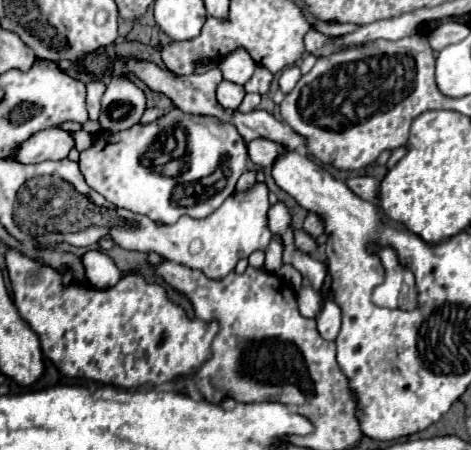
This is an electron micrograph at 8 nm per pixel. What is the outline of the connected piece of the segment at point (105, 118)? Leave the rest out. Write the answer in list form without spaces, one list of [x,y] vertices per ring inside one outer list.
[[[113,74],[107,82],[107,90],[101,98],[99,124],[103,130],[127,130],[141,122],[147,110],[147,100],[141,88],[137,88],[129,76]]]

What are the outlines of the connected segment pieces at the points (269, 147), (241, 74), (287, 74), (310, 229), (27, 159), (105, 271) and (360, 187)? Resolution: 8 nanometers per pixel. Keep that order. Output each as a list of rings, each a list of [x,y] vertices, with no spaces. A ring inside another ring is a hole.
[[[253,140],[253,142],[249,142],[247,150],[249,150],[249,158],[257,166],[267,168],[267,166],[273,166],[275,158],[279,158],[281,154],[287,152],[287,146],[283,146],[279,142],[271,142],[271,140]]]
[[[233,50],[231,54],[227,54],[219,62],[219,70],[223,72],[223,80],[235,82],[235,84],[245,84],[253,76],[255,68],[257,68],[257,64],[247,54],[247,50]]]
[[[287,66],[281,72],[281,76],[279,76],[279,88],[281,88],[281,92],[283,94],[291,92],[295,88],[295,84],[299,82],[299,78],[301,78],[301,70],[297,66]]]
[[[307,214],[305,222],[303,222],[303,230],[305,230],[309,236],[317,238],[319,234],[323,234],[323,222],[319,220],[317,214]]]
[[[47,128],[33,134],[15,154],[17,162],[37,164],[45,160],[63,160],[75,146],[73,134],[61,128]]]
[[[91,250],[81,258],[81,262],[85,266],[89,284],[95,286],[97,290],[105,290],[107,286],[115,286],[115,282],[119,282],[119,278],[121,278],[121,272],[113,264],[113,260],[109,256],[105,256],[103,252]]]
[[[361,176],[361,178],[349,178],[347,186],[363,200],[377,200],[377,190],[379,190],[379,180],[373,176]]]

